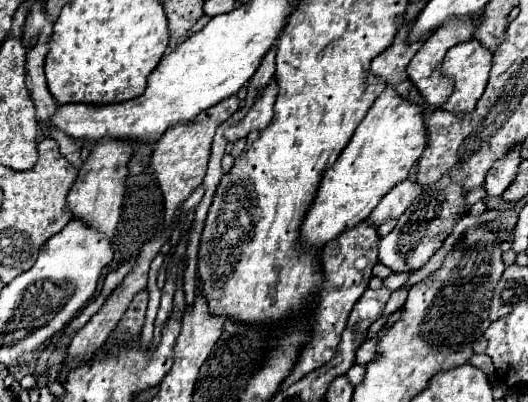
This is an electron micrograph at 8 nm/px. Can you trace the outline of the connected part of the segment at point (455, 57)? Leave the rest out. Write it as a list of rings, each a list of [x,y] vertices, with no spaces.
[[[467,40],[463,44],[457,44],[453,48],[449,48],[449,52],[443,58],[441,64],[441,74],[449,80],[453,80],[455,88],[453,94],[447,98],[447,102],[443,104],[445,110],[461,114],[461,112],[471,112],[479,100],[479,96],[483,94],[485,86],[487,86],[487,78],[489,78],[489,70],[491,70],[491,52],[487,48],[481,46],[479,40]]]

